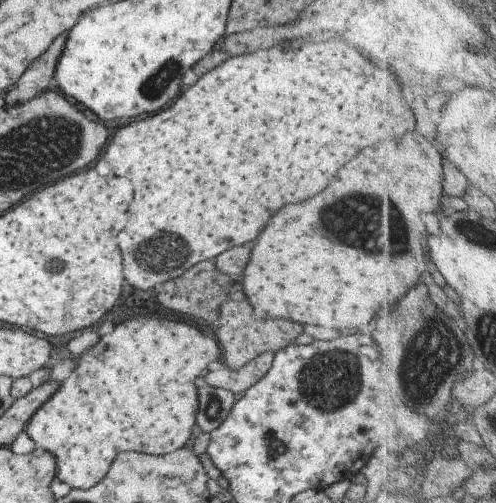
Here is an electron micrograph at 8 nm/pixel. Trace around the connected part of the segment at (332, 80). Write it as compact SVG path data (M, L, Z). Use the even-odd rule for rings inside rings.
M291 40L273 45L268 49L257 49L253 53L244 53L225 59L215 68L205 71L169 106L119 127L111 140L107 142L103 154L97 158L95 168L101 170L101 174L125 174L125 182L129 182L129 190L133 190L133 194L129 194L129 210L125 210L125 226L121 226L121 234L117 234L117 246L121 244L121 258L125 258L125 262L121 262L121 272L125 274L127 286L147 290L155 284L163 284L169 279L181 276L199 260L209 260L231 246L239 246L239 244L255 240L255 236L267 224L271 214L275 214L281 206L303 202L315 196L317 192L321 192L327 186L327 182L333 178L333 174L349 158L353 158L353 154L361 148L357 146L355 136L341 134L341 132L347 128L347 124L355 122L357 112L367 108L373 96L383 92L383 88L389 88L391 92L393 84L395 84L395 74L391 72L391 68L389 72L383 72L383 68L375 68L351 44L345 44L341 40L329 40L329 42L319 42L319 44L297 42L297 40L292 42Z

